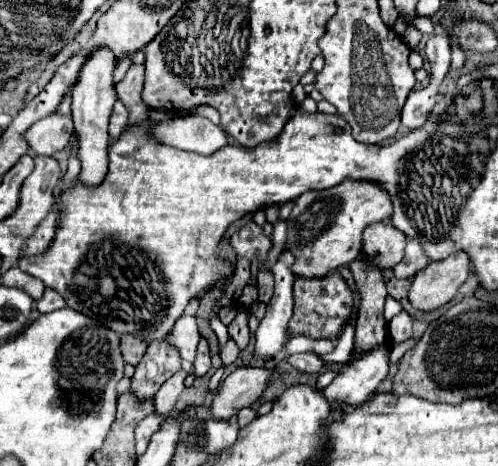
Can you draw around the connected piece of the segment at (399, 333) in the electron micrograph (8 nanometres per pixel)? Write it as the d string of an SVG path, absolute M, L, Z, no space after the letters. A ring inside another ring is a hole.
M400 311L392 321L390 321L390 341L392 343L400 343L404 339L410 339L412 335L412 325L414 325L414 317L408 315L406 311Z

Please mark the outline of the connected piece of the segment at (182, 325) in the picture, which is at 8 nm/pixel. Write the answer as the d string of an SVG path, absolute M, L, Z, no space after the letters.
M184 313L184 315L174 323L170 343L180 349L182 359L192 363L192 361L196 359L198 341L200 341L200 333L198 333L196 319L194 319L192 315L186 315L186 313Z

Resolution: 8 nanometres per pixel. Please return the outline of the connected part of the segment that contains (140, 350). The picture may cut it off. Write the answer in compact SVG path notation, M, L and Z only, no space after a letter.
M122 335L120 337L120 349L122 349L126 363L132 363L132 365L140 363L146 347L148 347L148 341L142 337L136 337L136 335Z

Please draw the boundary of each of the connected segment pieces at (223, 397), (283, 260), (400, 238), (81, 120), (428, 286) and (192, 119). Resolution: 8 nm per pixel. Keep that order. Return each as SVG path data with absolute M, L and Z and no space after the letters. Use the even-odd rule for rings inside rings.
M240 367L234 373L230 373L214 393L210 417L230 419L232 413L240 411L242 407L250 407L262 395L268 383L268 375L268 369L256 367Z
M282 251L278 261L272 267L274 275L274 295L266 305L266 317L260 321L260 327L256 331L256 347L254 355L262 359L272 359L276 357L286 339L288 339L288 323L292 319L292 265L296 257L292 251Z
M392 221L372 223L368 225L368 231L364 231L362 255L372 257L380 269L392 269L404 257L406 243L408 237L396 229Z
M96 47L86 57L80 69L80 77L72 85L72 119L74 119L74 129L78 133L78 139L80 139L80 161L82 161L82 171L78 179L88 185L100 183L100 179L104 179L106 169L108 169L108 153L106 153L106 147L110 143L108 119L110 119L114 103L118 101L114 69L116 69L116 57L112 49Z
M452 253L442 261L432 261L426 269L414 275L408 297L416 309L432 311L448 303L468 275L470 257L466 253Z
M200 115L166 119L152 125L152 129L158 141L198 155L212 155L230 143L228 133L220 125Z

